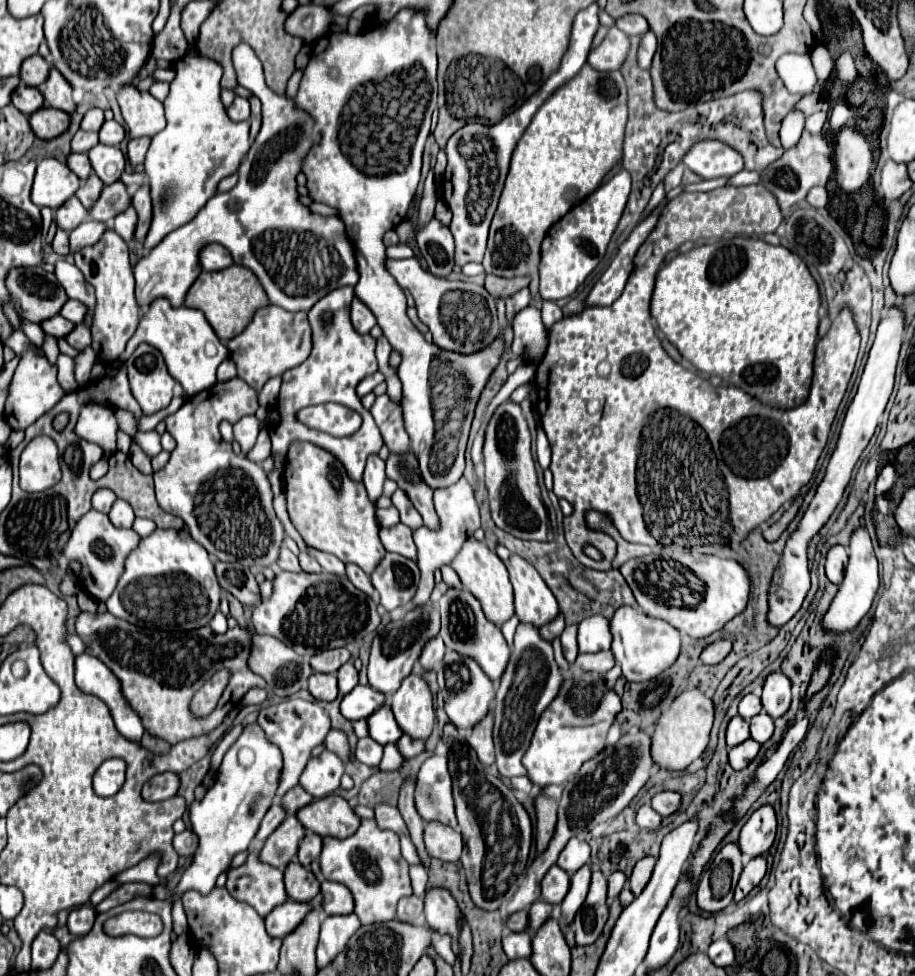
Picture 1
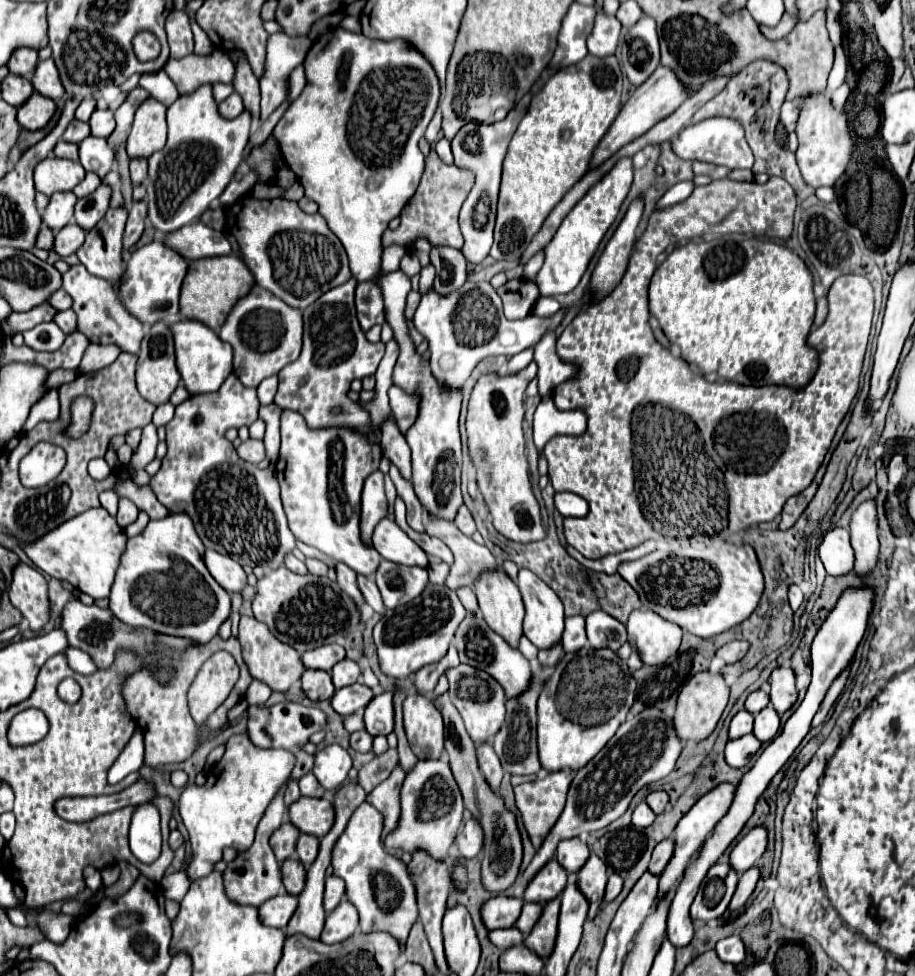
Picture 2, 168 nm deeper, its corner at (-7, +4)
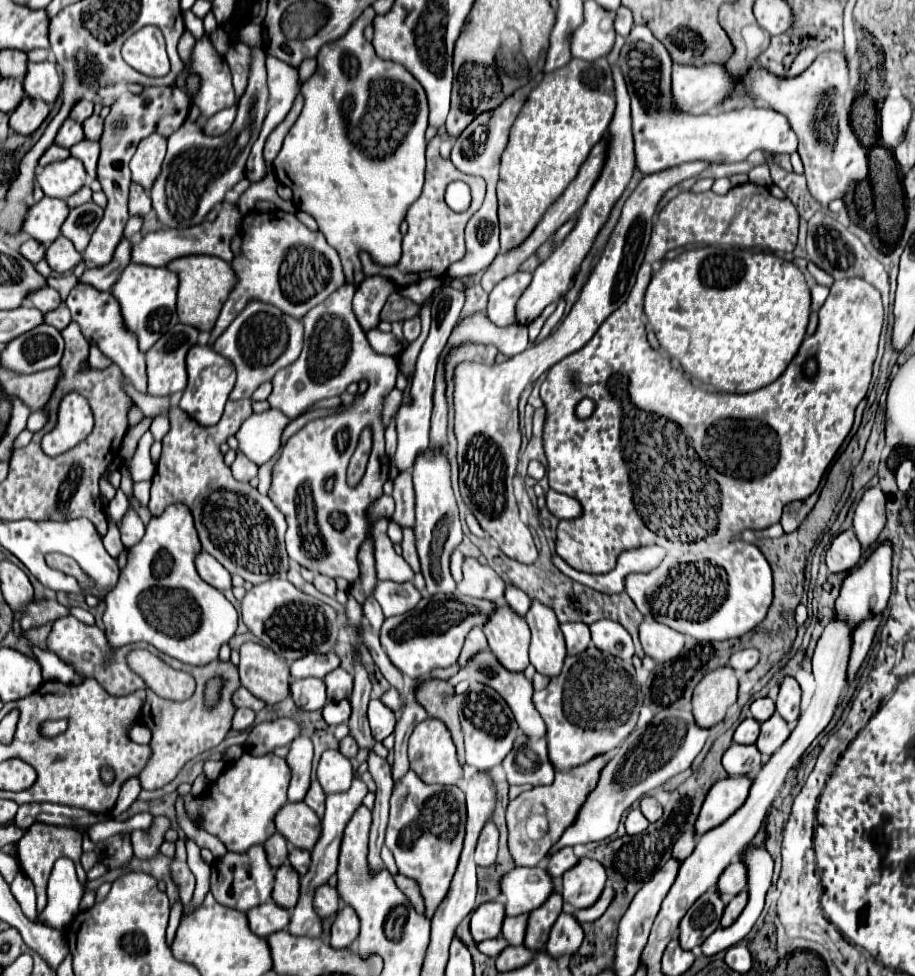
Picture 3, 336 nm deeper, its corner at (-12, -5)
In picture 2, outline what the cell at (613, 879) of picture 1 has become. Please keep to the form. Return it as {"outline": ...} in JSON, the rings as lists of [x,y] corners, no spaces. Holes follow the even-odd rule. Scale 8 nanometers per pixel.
{"outline":[[[609,873],[609,881],[607,881],[607,889],[605,889],[605,897],[603,897],[603,905],[607,905],[609,901],[613,901],[619,893],[621,893],[621,887],[623,887],[623,881],[621,877],[617,877],[617,873]]]}

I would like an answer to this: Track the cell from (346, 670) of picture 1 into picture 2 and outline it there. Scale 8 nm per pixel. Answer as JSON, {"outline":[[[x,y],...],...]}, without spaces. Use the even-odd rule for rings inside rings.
{"outline":[[[343,659],[337,665],[333,665],[331,669],[331,677],[333,677],[333,685],[335,689],[341,689],[345,685],[353,685],[359,677],[361,677],[361,669],[355,661]]]}

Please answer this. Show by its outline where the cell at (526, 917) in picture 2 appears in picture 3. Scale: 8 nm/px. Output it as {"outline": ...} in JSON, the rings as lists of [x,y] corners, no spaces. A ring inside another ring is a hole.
{"outline":[[[526,914],[514,916],[514,918],[504,918],[502,924],[502,936],[512,944],[512,946],[522,946],[524,936],[526,936]]]}

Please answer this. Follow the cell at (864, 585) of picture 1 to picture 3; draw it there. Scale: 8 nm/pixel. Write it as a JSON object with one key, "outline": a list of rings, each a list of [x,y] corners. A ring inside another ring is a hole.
{"outline":[[[876,486],[866,490],[862,500],[856,506],[854,532],[862,550],[870,548],[878,540],[880,532],[884,530],[884,524],[886,524],[884,504],[886,504],[886,496],[880,490],[880,486]]]}

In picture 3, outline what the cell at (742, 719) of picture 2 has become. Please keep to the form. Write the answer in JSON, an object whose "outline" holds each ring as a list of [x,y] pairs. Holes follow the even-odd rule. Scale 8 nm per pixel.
{"outline":[[[748,716],[744,722],[740,722],[740,726],[734,732],[734,742],[736,744],[754,744],[760,732],[760,722],[754,720],[752,716]]]}

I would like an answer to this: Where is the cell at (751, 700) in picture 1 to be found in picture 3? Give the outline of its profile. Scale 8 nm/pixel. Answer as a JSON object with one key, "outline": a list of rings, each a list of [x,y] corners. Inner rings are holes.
{"outline":[[[758,698],[758,700],[752,702],[750,712],[752,712],[752,716],[758,722],[766,722],[774,714],[774,700],[770,700],[770,698]]]}

